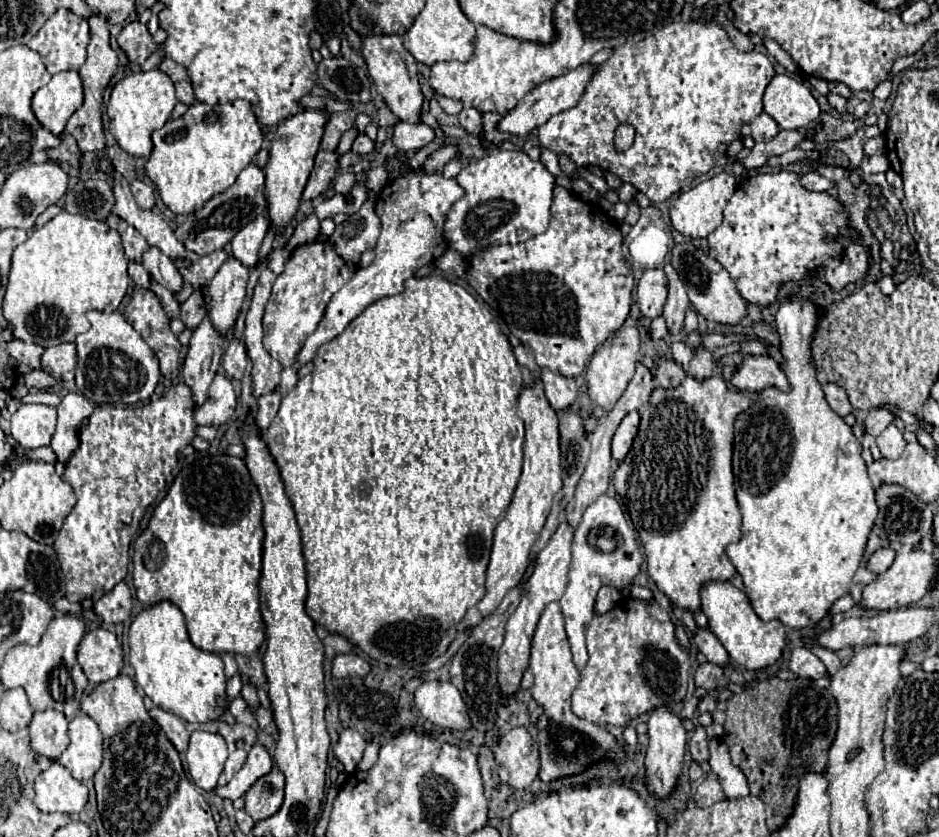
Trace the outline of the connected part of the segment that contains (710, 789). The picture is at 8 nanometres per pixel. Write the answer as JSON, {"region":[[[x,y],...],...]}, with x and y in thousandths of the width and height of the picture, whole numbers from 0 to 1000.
{"region":[[[754,928],[748,938],[743,938],[741,943],[741,950],[739,950],[739,957],[743,964],[756,964],[765,957],[769,957],[773,950],[767,940],[767,935],[760,931],[760,928]]]}

